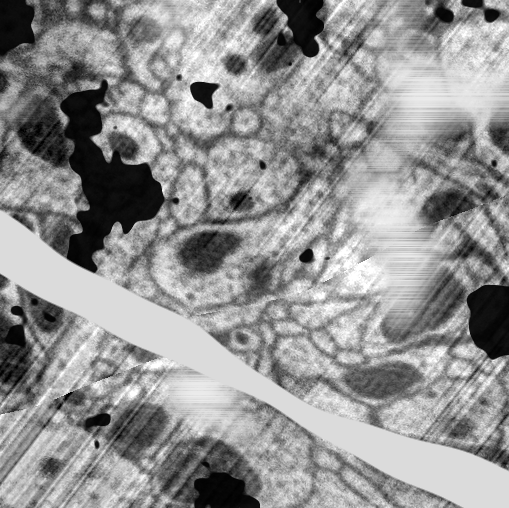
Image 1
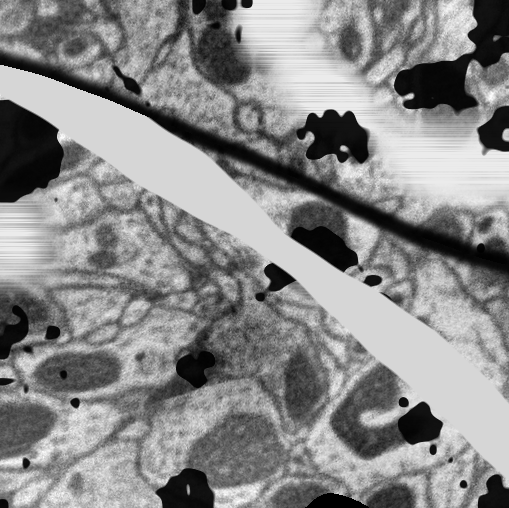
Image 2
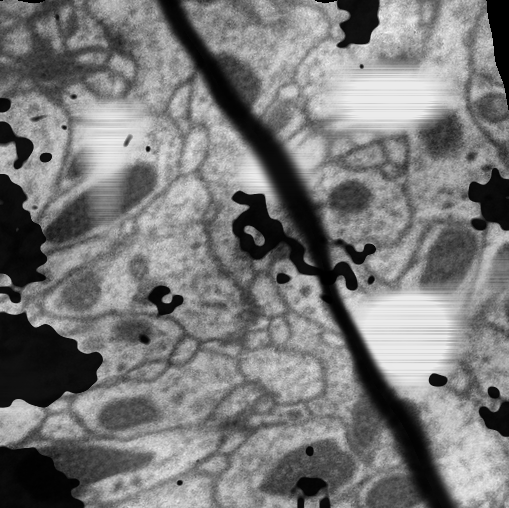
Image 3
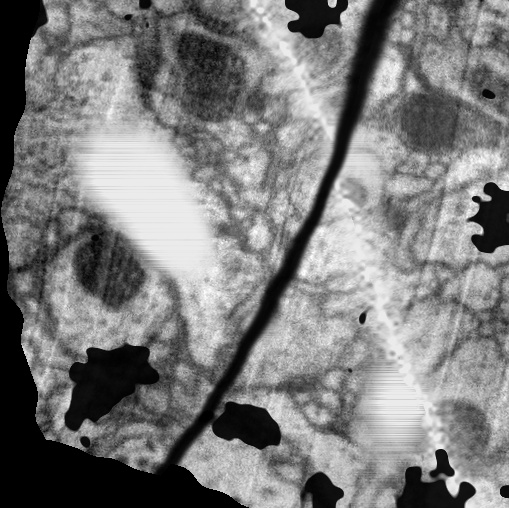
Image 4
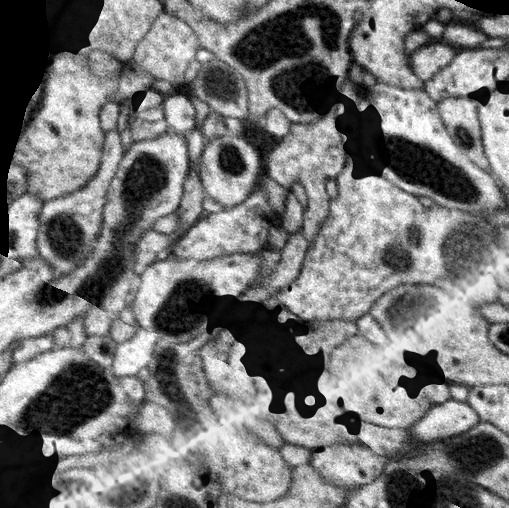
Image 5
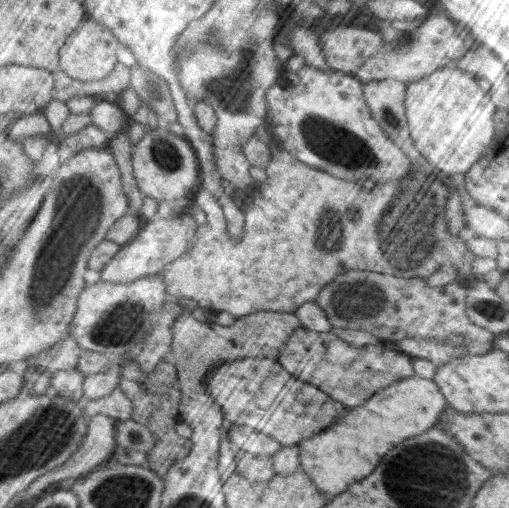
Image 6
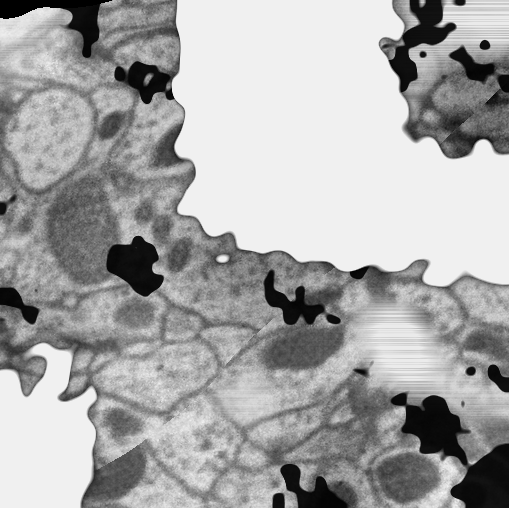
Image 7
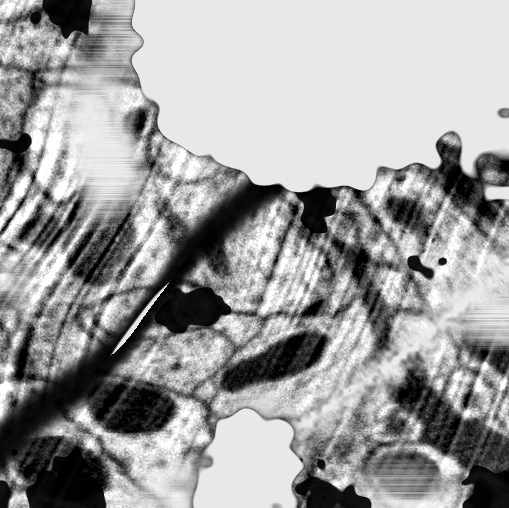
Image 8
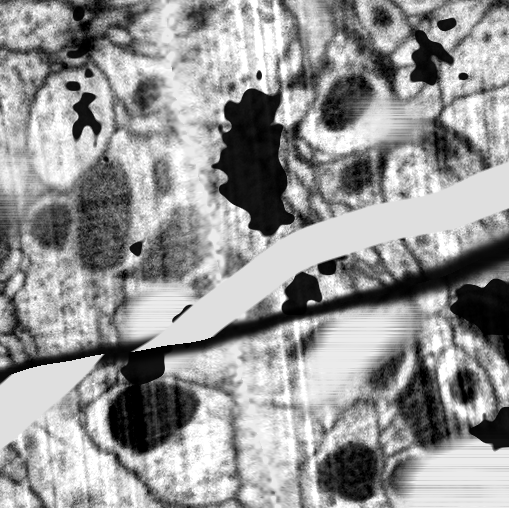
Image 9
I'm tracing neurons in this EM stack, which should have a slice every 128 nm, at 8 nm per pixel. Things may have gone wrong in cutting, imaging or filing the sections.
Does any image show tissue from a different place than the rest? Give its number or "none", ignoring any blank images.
4

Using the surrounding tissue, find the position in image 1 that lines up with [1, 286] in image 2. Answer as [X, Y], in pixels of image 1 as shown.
[440, 289]

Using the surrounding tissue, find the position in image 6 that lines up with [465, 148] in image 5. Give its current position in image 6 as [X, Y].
[399, 136]

